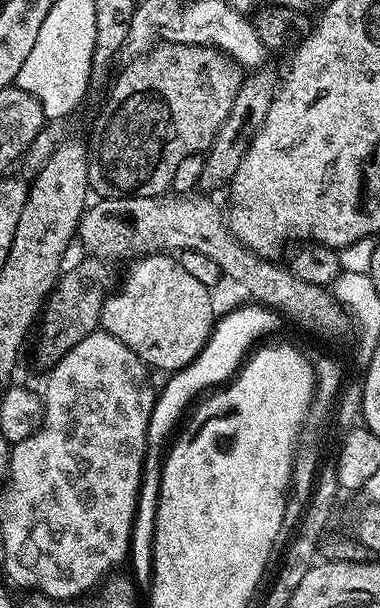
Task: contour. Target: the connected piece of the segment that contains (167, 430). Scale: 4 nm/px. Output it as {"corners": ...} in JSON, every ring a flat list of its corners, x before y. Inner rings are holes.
{"corners":[[254,302,239,306,239,308,230,311,230,313,226,313,224,316,219,317,215,321,211,336,207,340,207,345,196,355,195,359,187,364,186,367,180,369,177,372,171,373,165,379,167,380,166,384,163,386,163,388,161,386,159,389,156,402,154,404,154,410,151,411,150,422,147,423,147,450,144,455,143,474,140,480,140,492,139,498,137,500,137,514,132,525,132,543,129,545,130,564,132,560,132,570,134,572,134,574,132,573,132,578,139,591,149,591,152,585,152,544,156,533,155,515,160,501,164,447,167,445,166,440,168,436,170,435,170,438,173,435,172,430,175,428,178,420,180,418,181,420,183,419,183,410,187,408,189,403,190,406,202,394,200,392,206,389,206,391,209,391,210,389,223,385,226,381,229,381,243,365,247,354,258,342,256,340,262,335,268,336,278,331,281,326,284,326,283,317,279,312,275,312,271,308,267,308,264,305,258,305]]}

